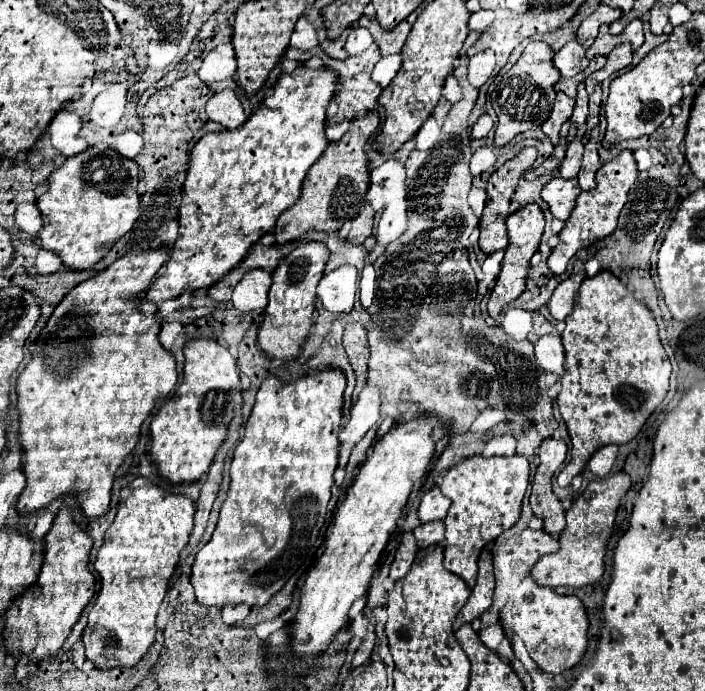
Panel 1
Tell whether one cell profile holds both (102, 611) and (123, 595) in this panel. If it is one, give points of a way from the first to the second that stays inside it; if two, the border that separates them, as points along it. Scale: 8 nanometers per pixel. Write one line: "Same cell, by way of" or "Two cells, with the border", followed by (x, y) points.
Same cell, by way of (109, 619), (115, 608)

